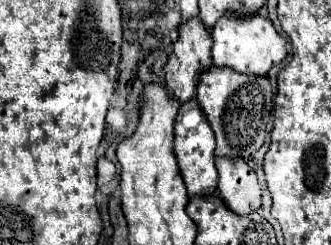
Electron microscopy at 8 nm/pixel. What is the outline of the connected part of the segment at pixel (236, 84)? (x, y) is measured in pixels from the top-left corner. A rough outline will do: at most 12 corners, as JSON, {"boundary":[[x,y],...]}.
{"boundary":[[201,76],[215,156],[249,160],[273,110],[267,78]]}

